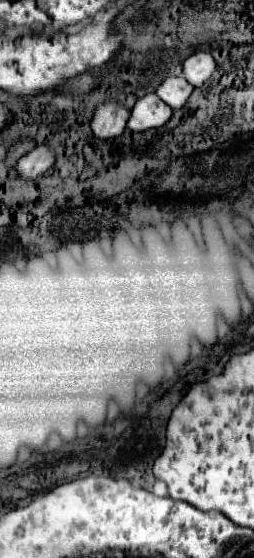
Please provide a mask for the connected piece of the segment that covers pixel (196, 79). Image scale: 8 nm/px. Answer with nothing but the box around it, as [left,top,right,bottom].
[183,52,215,86]

